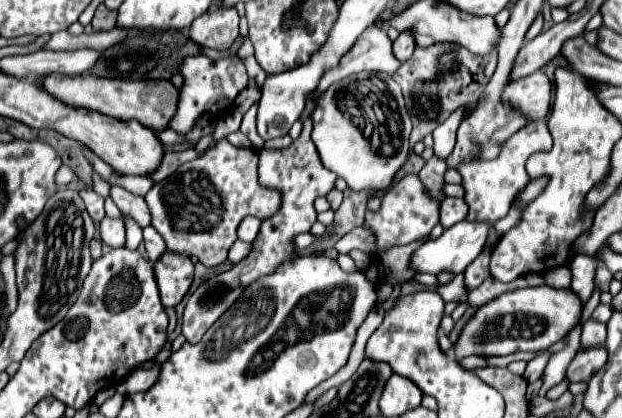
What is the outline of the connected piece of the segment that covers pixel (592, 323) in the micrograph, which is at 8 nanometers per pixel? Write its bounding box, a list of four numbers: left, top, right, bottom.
[580,320,606,350]

